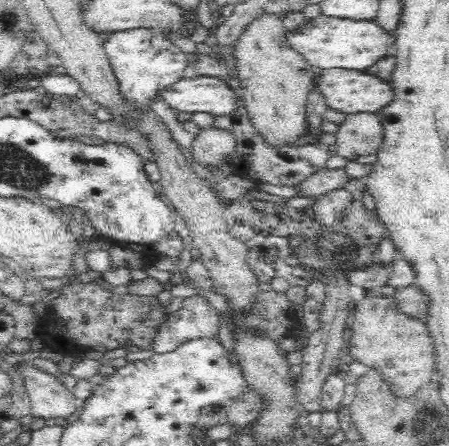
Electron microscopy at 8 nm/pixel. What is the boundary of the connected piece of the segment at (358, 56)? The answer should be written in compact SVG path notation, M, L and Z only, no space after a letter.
M317 16L305 19L295 30L286 31L286 45L316 69L342 68L343 70L362 71L373 66L380 58L393 52L395 38L390 38L374 21L332 19Z

